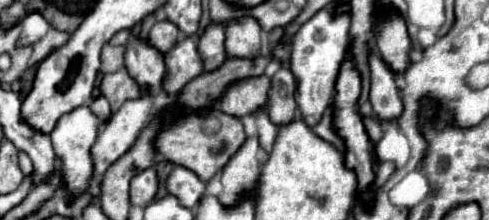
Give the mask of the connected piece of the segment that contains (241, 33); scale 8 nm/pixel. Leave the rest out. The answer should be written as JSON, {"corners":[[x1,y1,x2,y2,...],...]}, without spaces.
{"corners":[[243,16,227,22,225,50,231,58,253,58,261,52,261,26,255,18]]}

